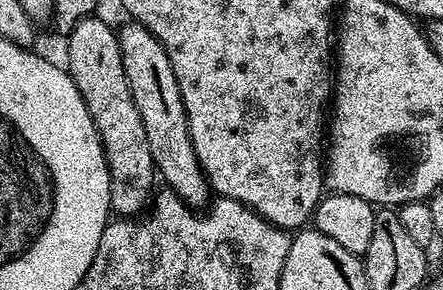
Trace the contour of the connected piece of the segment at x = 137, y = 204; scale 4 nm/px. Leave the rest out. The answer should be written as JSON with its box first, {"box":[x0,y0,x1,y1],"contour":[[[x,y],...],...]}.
{"box":[65,16,156,216],"contour":[[[91,16],[80,20],[65,42],[65,65],[96,124],[104,148],[110,173],[111,211],[118,216],[141,215],[155,191],[156,171],[152,148],[148,148],[148,136],[144,133],[144,120],[140,120],[140,112],[136,112],[136,100],[132,100],[128,76],[124,76],[124,60],[120,56],[116,30]]]}

